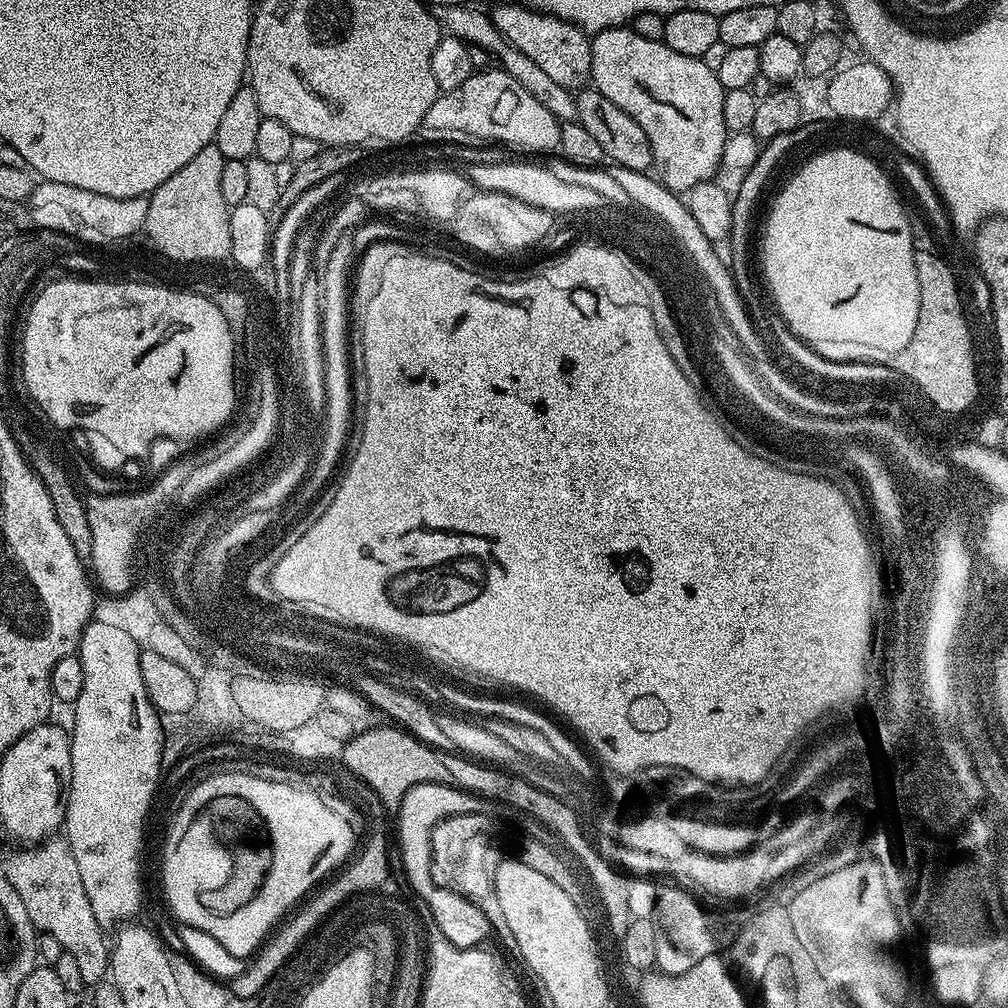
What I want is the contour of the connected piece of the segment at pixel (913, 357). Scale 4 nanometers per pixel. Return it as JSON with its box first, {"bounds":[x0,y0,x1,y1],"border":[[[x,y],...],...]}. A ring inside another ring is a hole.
{"bounds":[895,255,973,407],"border":[[[929,255],[914,258],[914,270],[918,274],[918,326],[914,326],[914,338],[898,353],[895,367],[917,385],[923,396],[932,396],[940,407],[964,407],[973,395],[972,362],[951,272]]]}

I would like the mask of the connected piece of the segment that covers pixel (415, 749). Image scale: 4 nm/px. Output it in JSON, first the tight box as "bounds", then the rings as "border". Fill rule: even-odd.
{"bounds":[348,726,426,809],"border":[[[400,726],[394,728],[365,727],[367,736],[349,743],[348,764],[352,765],[361,780],[380,797],[385,809],[399,809],[402,798],[416,784],[426,784],[424,764],[420,764],[420,743],[411,732]]]}

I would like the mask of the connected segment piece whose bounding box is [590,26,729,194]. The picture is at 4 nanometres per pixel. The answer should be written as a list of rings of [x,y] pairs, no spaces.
[[[631,26],[607,28],[595,33],[592,42],[592,74],[591,87],[597,88],[618,110],[626,110],[642,130],[646,130],[646,138],[650,138],[650,148],[655,167],[660,167],[659,175],[662,183],[674,193],[683,194],[690,186],[698,186],[698,182],[713,179],[721,171],[723,147],[729,136],[726,122],[722,122],[722,102],[724,87],[718,82],[716,69],[711,68],[699,56],[678,54],[678,50],[670,50],[663,40],[650,41],[642,38]]]

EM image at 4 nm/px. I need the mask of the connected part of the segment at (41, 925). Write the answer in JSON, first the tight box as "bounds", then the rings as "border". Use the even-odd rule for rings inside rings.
{"bounds":[2,838,110,986],"border":[[[49,838],[35,846],[21,847],[18,858],[9,855],[5,859],[2,874],[10,882],[10,886],[18,890],[18,898],[22,898],[22,906],[26,906],[26,914],[30,914],[30,922],[36,927],[37,933],[58,938],[65,952],[78,960],[85,985],[95,986],[101,983],[110,972],[110,944],[107,939],[104,941],[105,929],[98,918],[94,918],[94,910],[90,910],[90,898],[86,898],[82,878],[78,875],[78,862],[74,862],[74,854],[67,839]]]}

